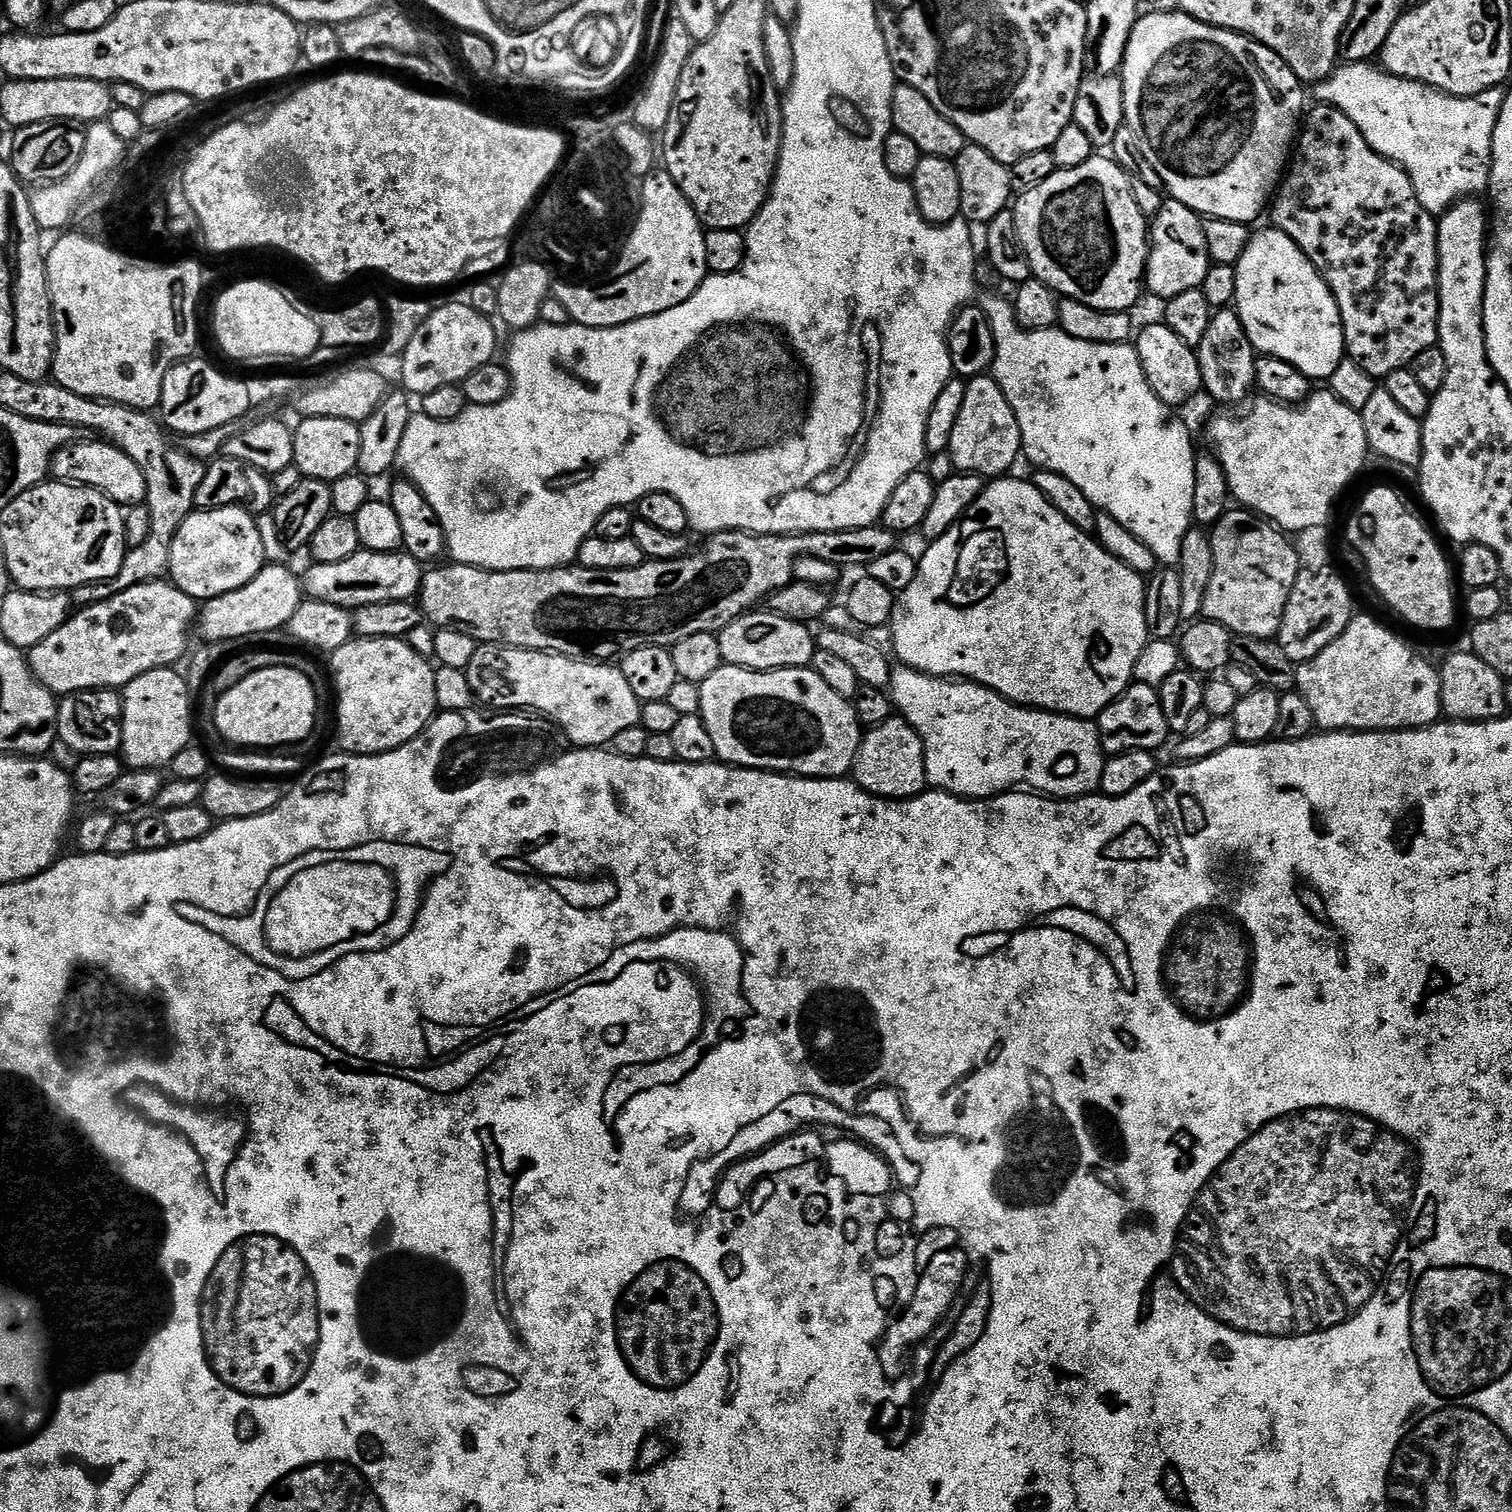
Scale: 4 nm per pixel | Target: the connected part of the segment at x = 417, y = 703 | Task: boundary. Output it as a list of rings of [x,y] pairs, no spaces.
[[[353,638],[346,642],[346,646],[342,646],[338,651],[331,653],[330,660],[332,660],[332,668],[330,667],[330,676],[334,681],[334,688],[336,684],[336,732],[340,735],[340,748],[339,751],[344,754],[351,754],[353,756],[377,756],[379,752],[389,752],[390,750],[394,750],[395,748],[401,748],[406,742],[410,742],[414,739],[418,734],[422,734],[422,730],[425,726],[431,722],[432,717],[437,715],[438,709],[436,706],[436,695],[434,694],[434,674],[436,673],[436,668],[431,664],[429,657],[419,656],[418,654],[414,654],[414,650],[410,647],[407,642],[407,639],[401,638],[395,640],[394,638],[366,638],[365,640],[359,638]]]

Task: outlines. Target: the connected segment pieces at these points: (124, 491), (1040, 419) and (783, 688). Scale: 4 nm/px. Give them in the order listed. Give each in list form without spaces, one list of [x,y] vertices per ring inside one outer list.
[[[100,438],[88,439],[92,440],[81,439],[79,442],[67,444],[54,454],[51,479],[61,484],[74,483],[82,488],[93,488],[121,506],[145,503],[148,499],[146,474],[142,474],[138,462],[134,462],[130,454],[126,454],[111,442]]]
[[[989,295],[982,307],[992,323],[996,343],[994,368],[1004,372],[1002,387],[1006,402],[1010,402],[1018,418],[1026,460],[1028,456],[1037,469],[1070,478],[1096,509],[1118,518],[1134,538],[1146,542],[1161,565],[1179,565],[1182,538],[1194,524],[1194,470],[1198,455],[1183,418],[1150,390],[1142,362],[1131,343],[1106,346],[1082,342],[1082,338],[1070,338],[1059,326],[1028,333],[1017,322],[1011,303],[1000,296]]]
[[[719,668],[700,685],[700,717],[710,730],[714,750],[723,763],[738,768],[759,768],[809,778],[844,778],[852,771],[862,739],[862,725],[853,701],[834,694],[822,678],[807,668],[776,668],[772,672],[751,672],[748,668]]]

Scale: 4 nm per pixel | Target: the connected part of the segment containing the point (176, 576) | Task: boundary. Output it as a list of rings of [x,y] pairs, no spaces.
[[[244,506],[234,508],[219,508],[218,510],[194,510],[182,522],[178,534],[172,543],[170,550],[170,573],[171,583],[178,585],[186,594],[190,594],[197,602],[213,600],[227,592],[238,590],[246,586],[246,582],[253,580],[265,566],[264,549],[266,547],[266,536],[260,533],[256,525],[257,517]]]

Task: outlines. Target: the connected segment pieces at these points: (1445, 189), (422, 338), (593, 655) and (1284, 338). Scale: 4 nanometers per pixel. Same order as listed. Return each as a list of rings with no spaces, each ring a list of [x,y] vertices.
[[[1344,62],[1333,70],[1327,80],[1315,85],[1314,92],[1319,103],[1342,110],[1342,114],[1346,114],[1346,118],[1350,118],[1350,122],[1362,130],[1362,138],[1366,138],[1368,145],[1379,156],[1394,162],[1407,174],[1418,202],[1422,202],[1431,216],[1439,218],[1459,200],[1476,198],[1481,195],[1479,192],[1488,192],[1494,126],[1506,95],[1503,87],[1491,88],[1477,96],[1452,96],[1417,80],[1392,76],[1372,62]]]
[[[468,302],[462,304],[444,304],[433,307],[430,318],[426,318],[426,322],[422,322],[422,326],[415,332],[414,338],[410,338],[410,346],[406,346],[403,356],[399,357],[398,364],[400,364],[400,376],[404,379],[403,387],[407,389],[413,397],[419,398],[430,394],[430,390],[439,390],[441,386],[450,386],[451,384],[463,385],[466,378],[470,378],[470,374],[474,374],[474,370],[478,370],[478,366],[486,366],[493,363],[496,352],[496,328],[492,325],[493,321],[489,317],[474,310]]]
[[[883,526],[834,530],[833,532],[798,532],[795,536],[757,536],[754,532],[713,532],[696,553],[673,560],[649,560],[630,570],[586,570],[579,566],[562,568],[523,568],[509,572],[491,572],[469,564],[448,562],[445,568],[432,566],[424,572],[418,593],[418,607],[423,619],[433,629],[460,631],[477,645],[502,644],[510,648],[528,648],[532,652],[555,652],[571,660],[616,662],[639,648],[668,648],[690,634],[715,632],[755,609],[759,600],[770,598],[793,583],[794,562],[800,556],[822,558],[835,568],[863,569],[870,562],[890,554],[898,547],[897,533]]]
[[[1268,226],[1265,232],[1257,231],[1253,235],[1242,258],[1234,267],[1238,278],[1234,311],[1240,315],[1252,347],[1260,356],[1273,356],[1286,361],[1313,382],[1328,382],[1346,358],[1344,331],[1338,302],[1310,258],[1306,258],[1306,254],[1302,254],[1300,247],[1286,234],[1282,234],[1274,226]]]

